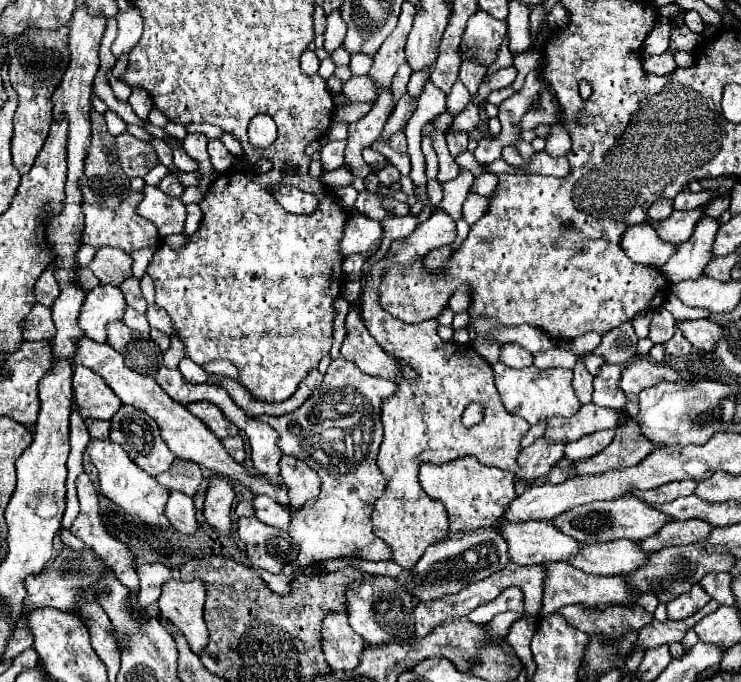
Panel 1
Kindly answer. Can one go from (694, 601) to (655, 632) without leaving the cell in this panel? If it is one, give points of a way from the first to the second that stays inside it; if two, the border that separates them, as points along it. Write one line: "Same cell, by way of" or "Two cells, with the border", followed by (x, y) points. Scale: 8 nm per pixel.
Two cells, with the border (668, 620), (681, 621), (687, 619), (688, 617), (691, 617)

